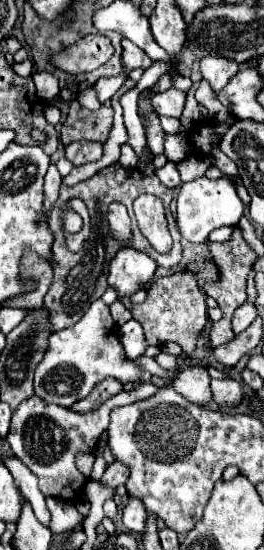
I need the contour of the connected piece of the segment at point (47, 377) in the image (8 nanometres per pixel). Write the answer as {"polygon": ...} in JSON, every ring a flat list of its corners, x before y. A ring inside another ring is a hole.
{"polygon":[[100,298,88,308,88,312,72,328,52,332,44,360,36,366,34,392,44,402,70,408,74,402,86,398,92,392,92,388,106,378,116,378,122,384,126,384,126,382,140,384,142,382,140,374,150,372,152,376,160,376,164,380,162,386,170,386,174,382,174,378,178,376,178,372,182,372,184,368,190,368,190,366,198,366,202,362,204,360,194,358,194,356,180,356,172,370,164,370,156,364,154,358,144,356,144,358,130,360,118,338,118,326,114,324,114,320,110,316,110,306,104,304,104,300]]}

